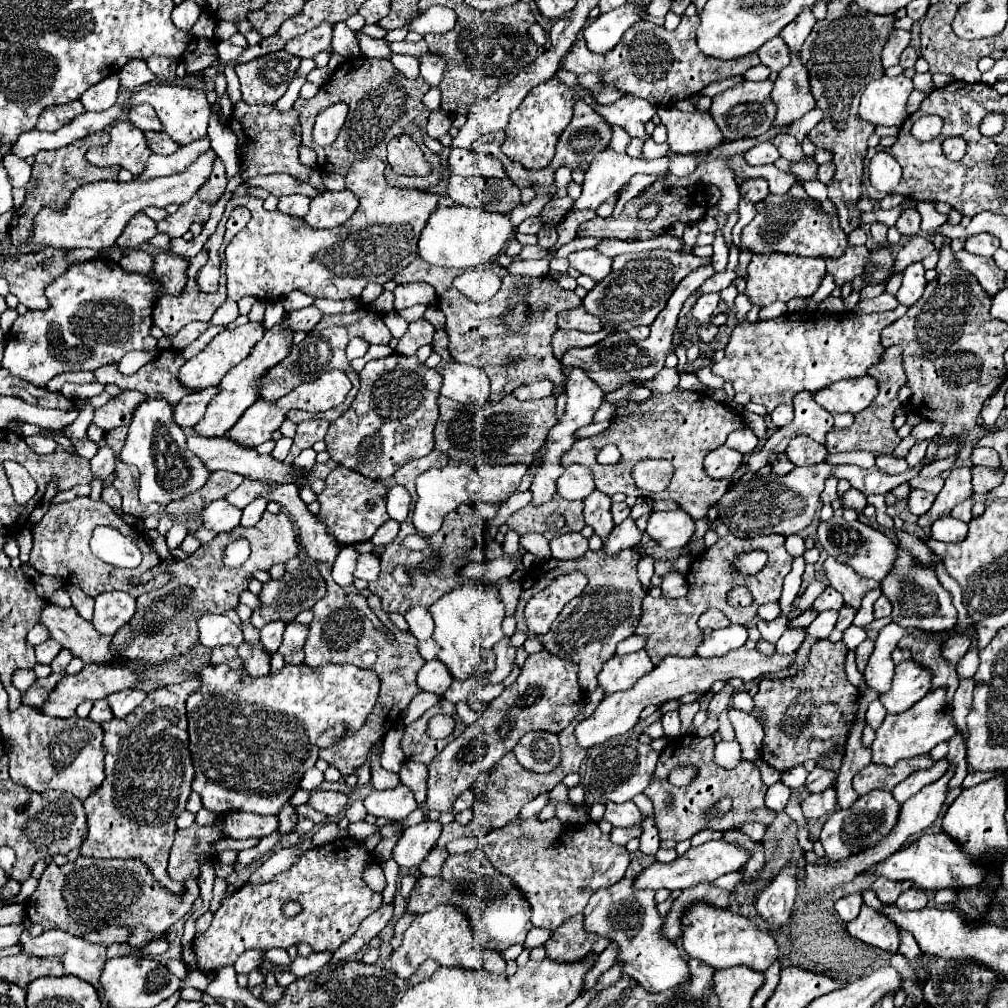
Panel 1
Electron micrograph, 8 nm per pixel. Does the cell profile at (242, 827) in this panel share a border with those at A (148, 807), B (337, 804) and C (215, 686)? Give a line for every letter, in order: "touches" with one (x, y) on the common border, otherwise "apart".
A: apart
B: apart
C: touches (251, 812)

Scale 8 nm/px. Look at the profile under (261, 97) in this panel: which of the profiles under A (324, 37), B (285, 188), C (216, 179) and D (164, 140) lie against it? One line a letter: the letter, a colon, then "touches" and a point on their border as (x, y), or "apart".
A: touches (292, 53)
B: apart
C: apart
D: apart

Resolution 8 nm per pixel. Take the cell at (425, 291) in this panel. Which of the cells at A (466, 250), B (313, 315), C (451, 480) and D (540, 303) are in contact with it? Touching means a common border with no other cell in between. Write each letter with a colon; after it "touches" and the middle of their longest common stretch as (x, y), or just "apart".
A: apart
B: apart
C: apart
D: touches (424, 282)

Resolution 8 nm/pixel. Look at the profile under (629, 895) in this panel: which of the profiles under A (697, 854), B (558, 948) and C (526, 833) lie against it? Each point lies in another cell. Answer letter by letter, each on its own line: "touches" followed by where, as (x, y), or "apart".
A: touches (640, 889)
B: touches (592, 931)
C: touches (598, 890)

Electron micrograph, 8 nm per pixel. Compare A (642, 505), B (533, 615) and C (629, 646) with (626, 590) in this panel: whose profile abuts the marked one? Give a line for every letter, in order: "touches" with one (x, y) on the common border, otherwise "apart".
A: apart
B: touches (569, 600)
C: touches (620, 642)

